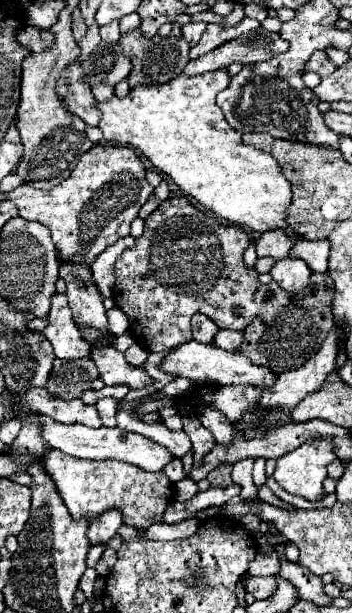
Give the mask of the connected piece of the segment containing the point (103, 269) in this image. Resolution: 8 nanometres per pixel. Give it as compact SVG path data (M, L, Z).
M125 236L123 240L117 240L111 248L105 248L99 256L97 256L97 260L95 260L95 264L91 266L91 270L93 270L93 280L95 280L95 284L99 286L99 292L105 296L105 298L109 298L111 296L111 290L113 290L113 264L115 264L115 260L129 248L129 246L133 246L133 238L131 236Z

